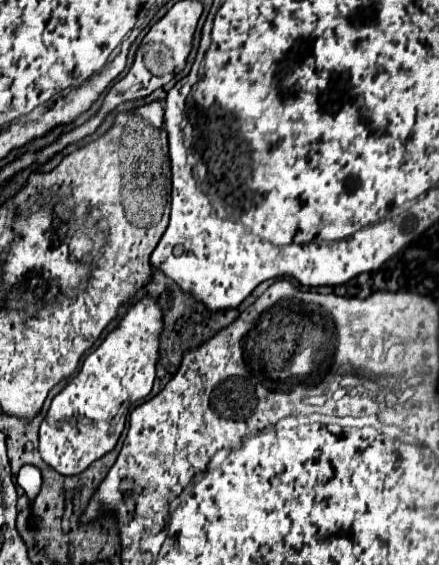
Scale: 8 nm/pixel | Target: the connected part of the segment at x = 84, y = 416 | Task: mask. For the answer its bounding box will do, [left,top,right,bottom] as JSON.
[40,298,160,476]

